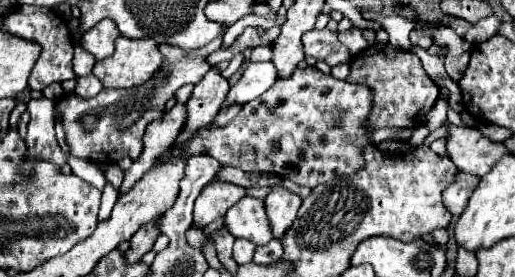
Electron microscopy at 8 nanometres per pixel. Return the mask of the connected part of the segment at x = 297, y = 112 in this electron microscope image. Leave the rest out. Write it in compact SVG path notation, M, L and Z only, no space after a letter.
M298 68L286 80L276 80L276 84L266 90L256 100L242 106L242 112L226 126L216 128L208 124L184 144L184 158L208 154L216 158L222 166L236 166L244 172L274 172L282 178L290 178L300 186L314 188L326 184L338 176L348 176L364 166L362 148L368 144L372 130L366 126L372 110L372 92L358 84L348 84L346 80L336 80L330 74L322 74L318 68Z

